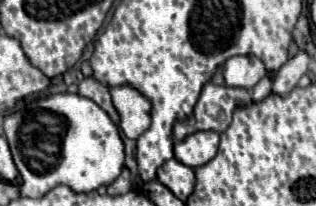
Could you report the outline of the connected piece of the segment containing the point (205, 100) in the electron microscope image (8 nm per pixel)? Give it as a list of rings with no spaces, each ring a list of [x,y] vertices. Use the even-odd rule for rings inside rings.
[[[214,82],[204,84],[192,118],[186,118],[174,126],[174,140],[180,142],[182,138],[198,130],[224,132],[224,128],[228,128],[228,124],[232,122],[234,108],[248,104],[250,100],[252,98],[246,88],[232,88],[226,84],[218,86]],[[208,106],[212,106],[212,114],[208,112]]]

